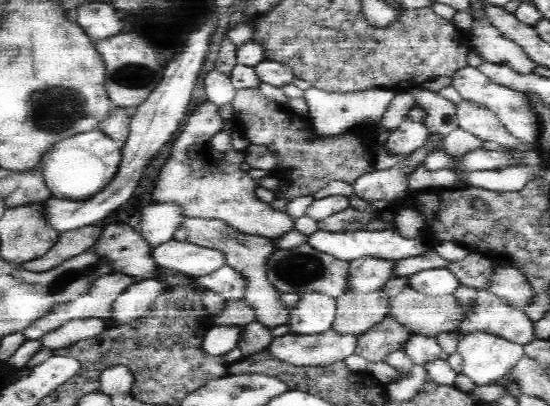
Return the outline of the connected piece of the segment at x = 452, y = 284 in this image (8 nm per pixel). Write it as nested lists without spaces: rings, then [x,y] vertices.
[[[447,268],[424,269],[410,276],[410,286],[423,293],[442,296],[442,293],[455,293],[462,283],[458,275]]]

